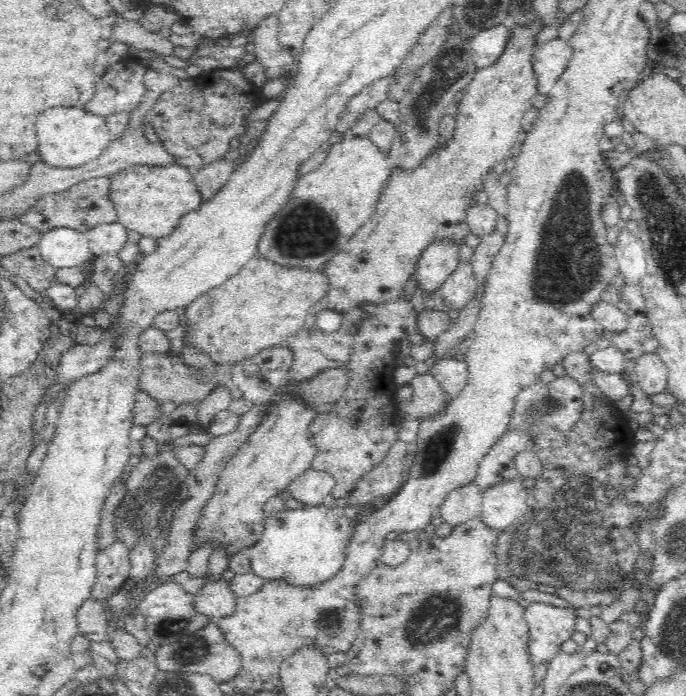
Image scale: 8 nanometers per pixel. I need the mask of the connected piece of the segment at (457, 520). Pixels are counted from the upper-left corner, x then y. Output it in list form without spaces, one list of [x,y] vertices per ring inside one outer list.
[[[474,484],[457,488],[450,492],[445,502],[441,505],[441,516],[452,527],[465,524],[481,516],[483,492]]]

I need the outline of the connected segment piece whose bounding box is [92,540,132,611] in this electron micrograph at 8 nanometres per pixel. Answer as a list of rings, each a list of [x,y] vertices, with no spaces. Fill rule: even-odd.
[[[115,541],[108,548],[104,548],[97,556],[98,584],[93,588],[92,597],[105,605],[109,610],[107,601],[116,594],[124,582],[130,579],[130,553],[132,549],[122,541]]]

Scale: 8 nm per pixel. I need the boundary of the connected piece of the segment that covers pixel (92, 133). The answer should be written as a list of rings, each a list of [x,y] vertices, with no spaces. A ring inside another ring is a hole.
[[[48,108],[38,118],[36,132],[38,132],[38,144],[40,144],[38,152],[42,156],[41,162],[62,169],[80,168],[99,158],[108,143],[117,138],[110,132],[103,116],[80,108]]]

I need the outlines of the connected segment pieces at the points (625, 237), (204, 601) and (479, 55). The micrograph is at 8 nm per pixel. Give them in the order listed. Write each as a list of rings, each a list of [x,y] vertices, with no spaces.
[[[624,228],[622,234],[618,235],[615,258],[618,260],[619,272],[624,274],[624,283],[630,288],[638,288],[641,278],[647,274],[648,263],[640,240],[626,230]]]
[[[220,579],[218,582],[210,580],[194,598],[197,611],[212,616],[217,621],[234,614],[238,596],[234,594],[234,589],[230,589],[228,581]]]
[[[503,25],[478,32],[478,36],[474,36],[474,40],[470,44],[473,66],[477,70],[484,70],[495,64],[509,39],[509,29]]]

